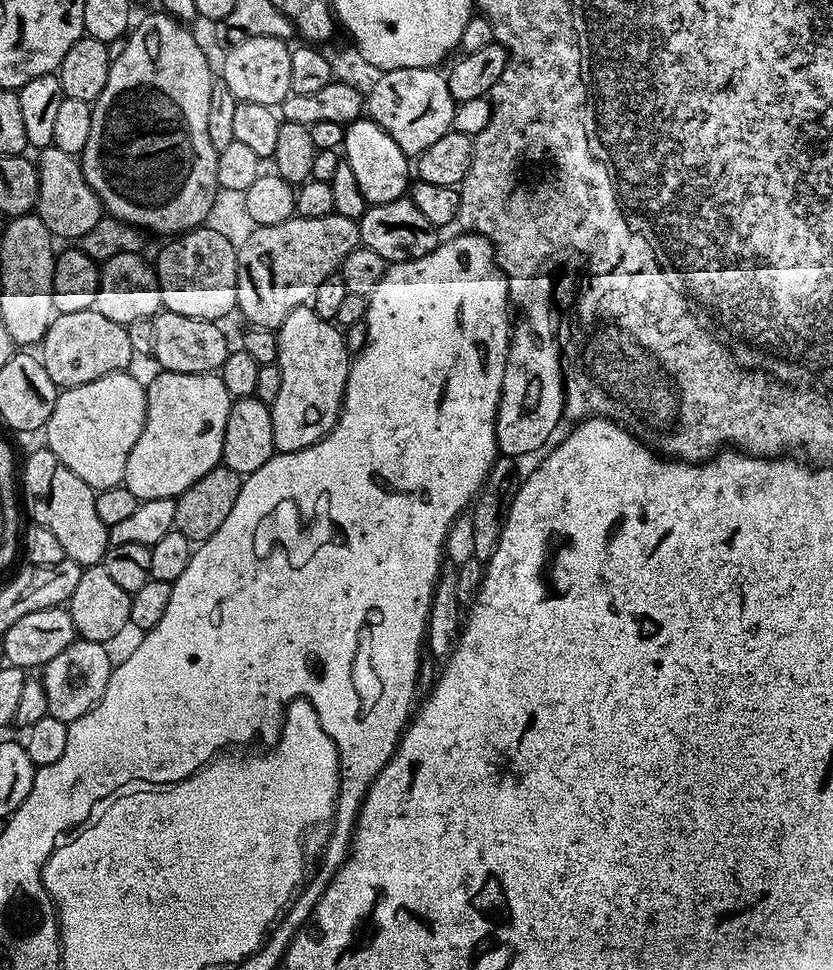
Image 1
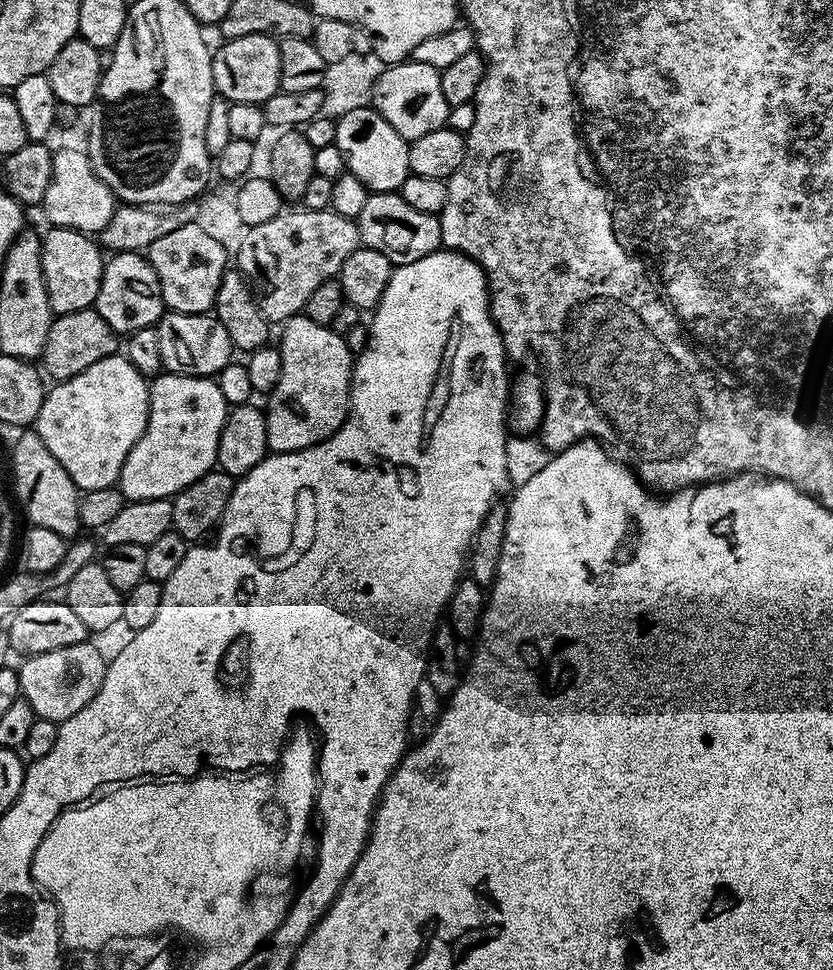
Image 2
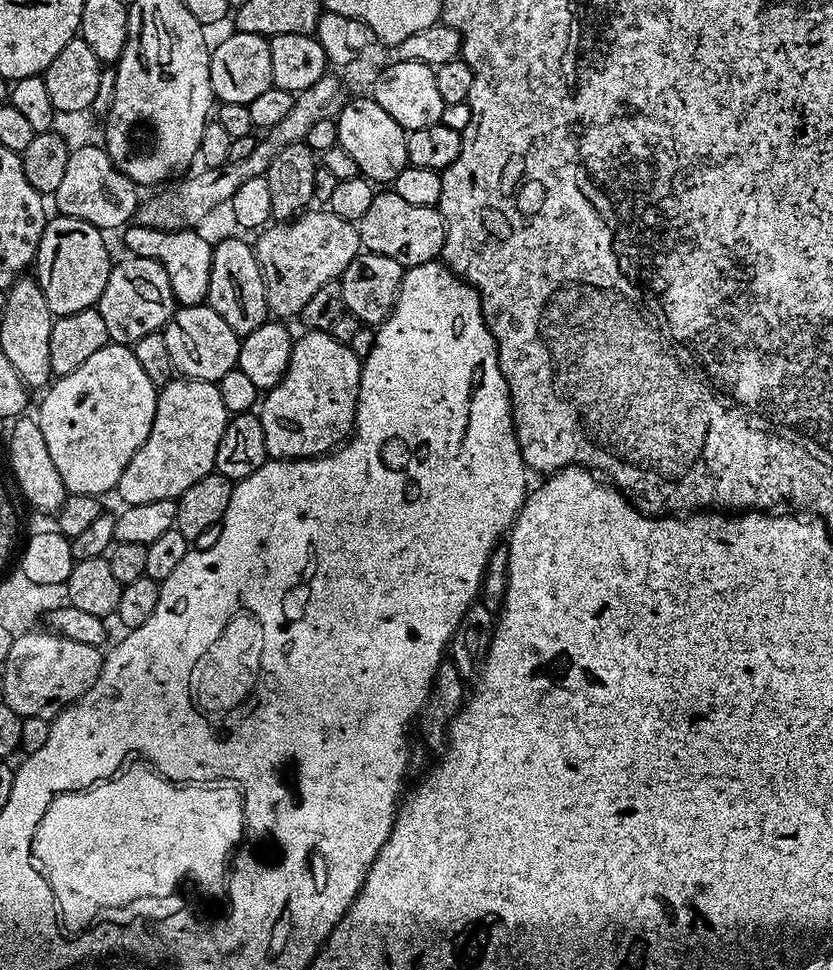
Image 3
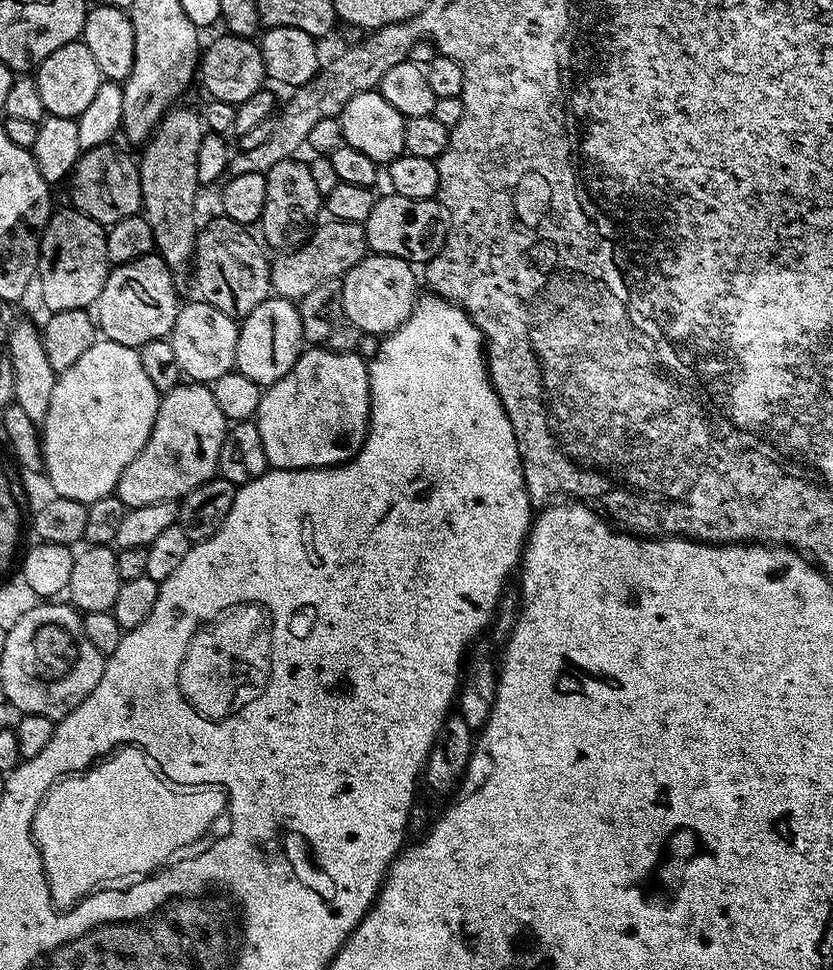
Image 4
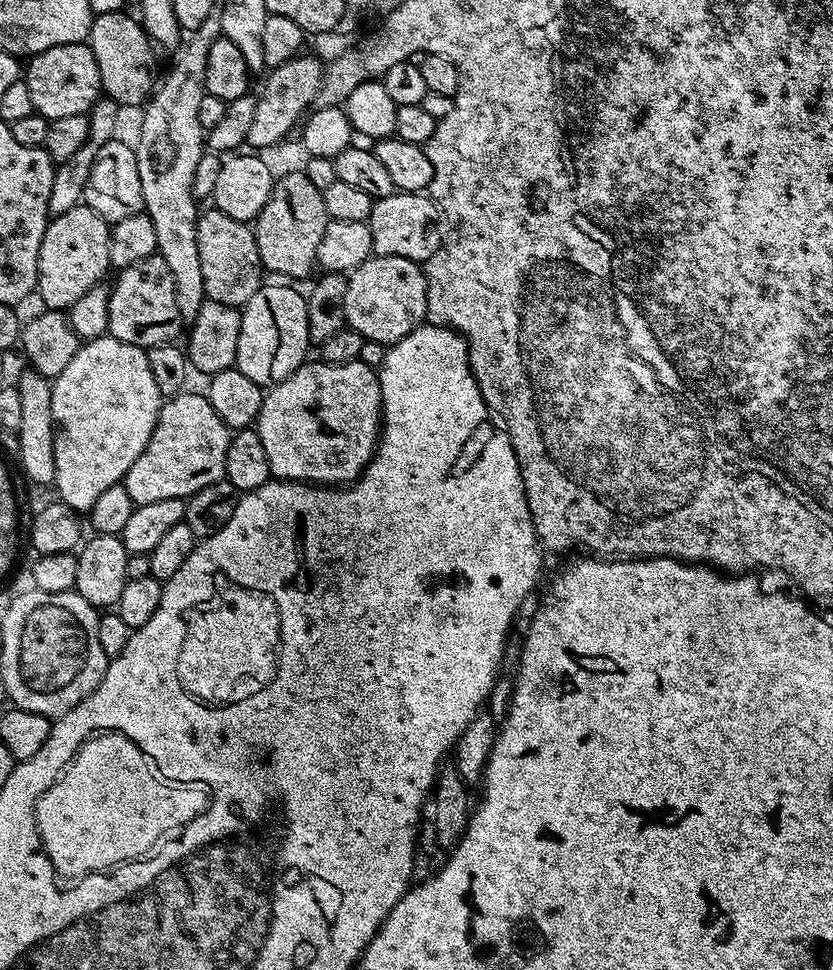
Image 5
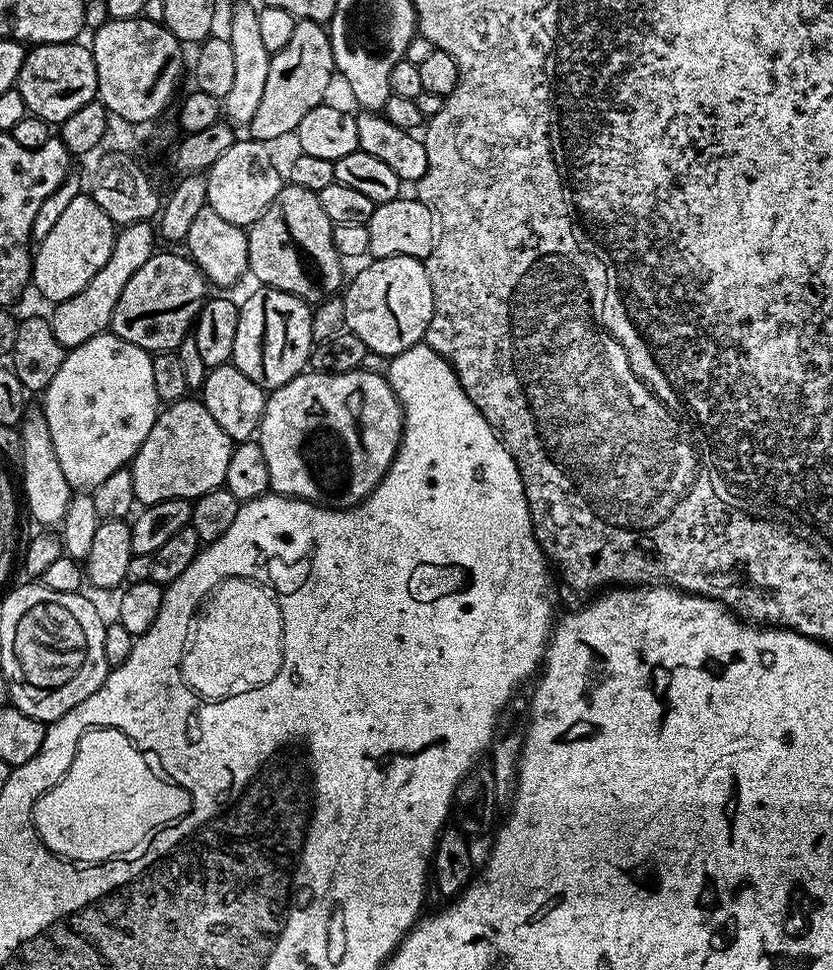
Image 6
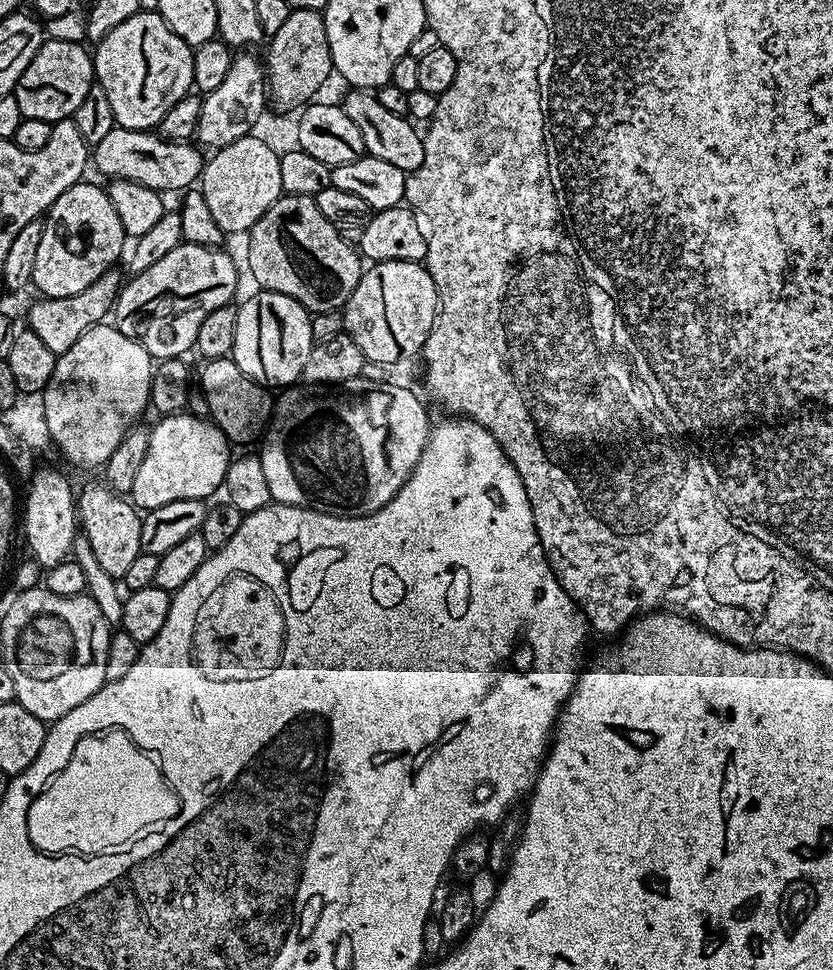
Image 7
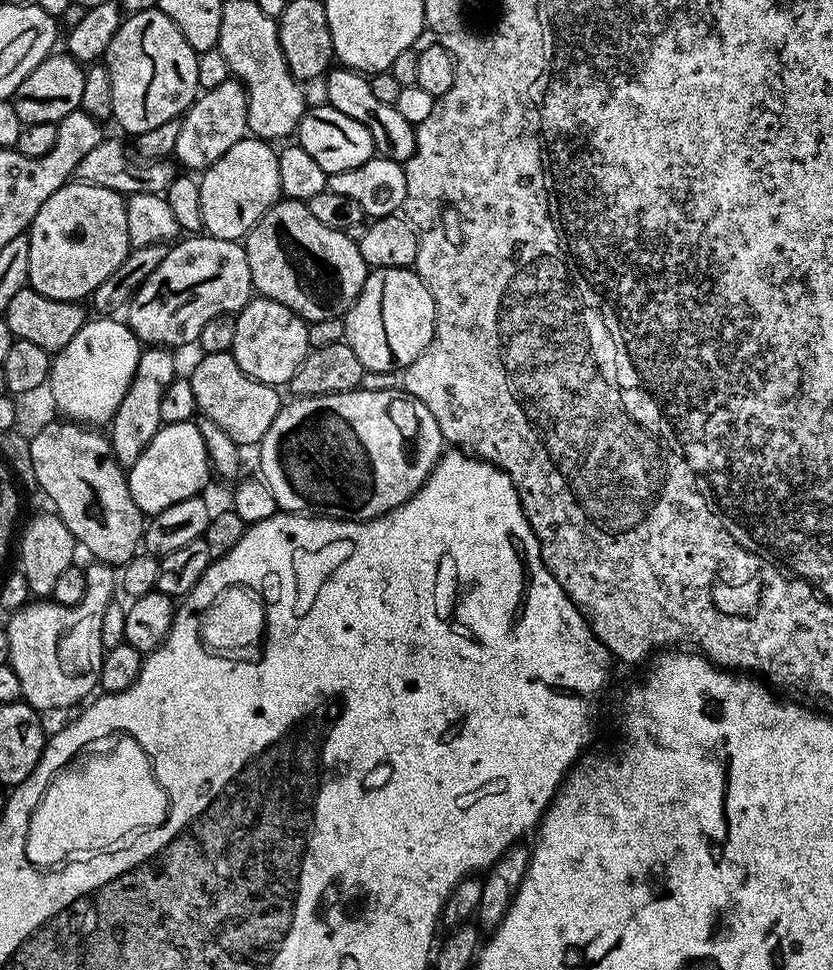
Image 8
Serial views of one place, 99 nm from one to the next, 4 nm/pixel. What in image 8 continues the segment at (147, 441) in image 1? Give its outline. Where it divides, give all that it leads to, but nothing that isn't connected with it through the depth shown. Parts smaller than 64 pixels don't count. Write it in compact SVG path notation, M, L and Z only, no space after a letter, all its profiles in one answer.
M192 420L161 426L146 446L142 458L138 458L138 462L134 462L134 466L126 472L130 494L141 512L145 514L161 512L166 510L166 506L174 506L174 502L182 502L192 496L201 495L205 491L203 488L208 484L208 476L210 477L210 467L206 444Z

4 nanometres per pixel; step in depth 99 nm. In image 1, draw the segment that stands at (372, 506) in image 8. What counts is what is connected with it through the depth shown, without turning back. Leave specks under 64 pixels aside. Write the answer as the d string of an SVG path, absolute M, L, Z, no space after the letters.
M311 307L290 310L276 332L282 386L271 404L276 452L302 450L318 442L336 425L344 406L350 352L344 345L345 333L333 321L323 320Z

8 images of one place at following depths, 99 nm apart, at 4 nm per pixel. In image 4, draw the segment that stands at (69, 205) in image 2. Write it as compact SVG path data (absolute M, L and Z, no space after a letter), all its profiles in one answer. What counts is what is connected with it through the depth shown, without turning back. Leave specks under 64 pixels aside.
M111 143L85 151L76 163L70 177L72 184L71 207L77 212L94 218L105 226L117 224L122 218L130 218L141 211L142 190L140 170L135 159L123 156Z

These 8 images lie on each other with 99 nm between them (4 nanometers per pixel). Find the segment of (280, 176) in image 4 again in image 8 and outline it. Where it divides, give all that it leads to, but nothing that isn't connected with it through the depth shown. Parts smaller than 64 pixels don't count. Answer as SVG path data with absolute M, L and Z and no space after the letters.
M277 200L266 210L264 217L250 229L242 243L246 258L250 262L253 289L263 299L286 306L305 322L343 317L344 313L352 309L352 303L358 298L370 271L368 263L360 253L359 243L349 233L339 232L325 226L323 222L318 222L318 218L310 214L307 203L302 200Z

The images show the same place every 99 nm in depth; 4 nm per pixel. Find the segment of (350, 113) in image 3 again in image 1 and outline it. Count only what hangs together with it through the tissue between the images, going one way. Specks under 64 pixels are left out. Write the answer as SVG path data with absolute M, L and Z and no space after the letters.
M361 118L352 121L344 130L342 160L354 170L358 190L362 190L365 205L385 204L401 199L410 188L410 157L372 120Z

